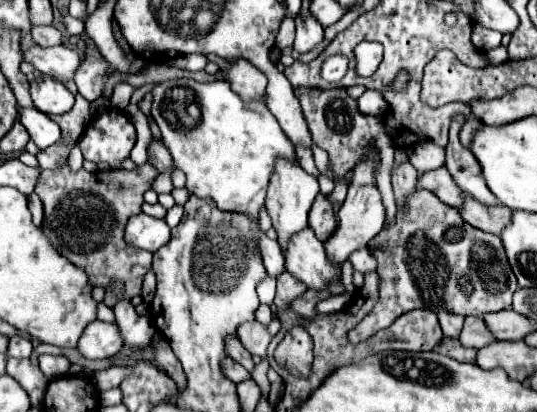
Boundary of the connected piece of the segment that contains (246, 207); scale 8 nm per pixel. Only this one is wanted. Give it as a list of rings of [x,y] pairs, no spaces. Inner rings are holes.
[[[180,77],[154,85],[152,119],[160,127],[174,167],[186,173],[186,189],[196,197],[210,197],[222,211],[238,211],[258,219],[274,159],[296,159],[294,147],[268,107],[242,101],[226,81],[200,83]],[[176,107],[184,107],[184,111],[174,113]]]

